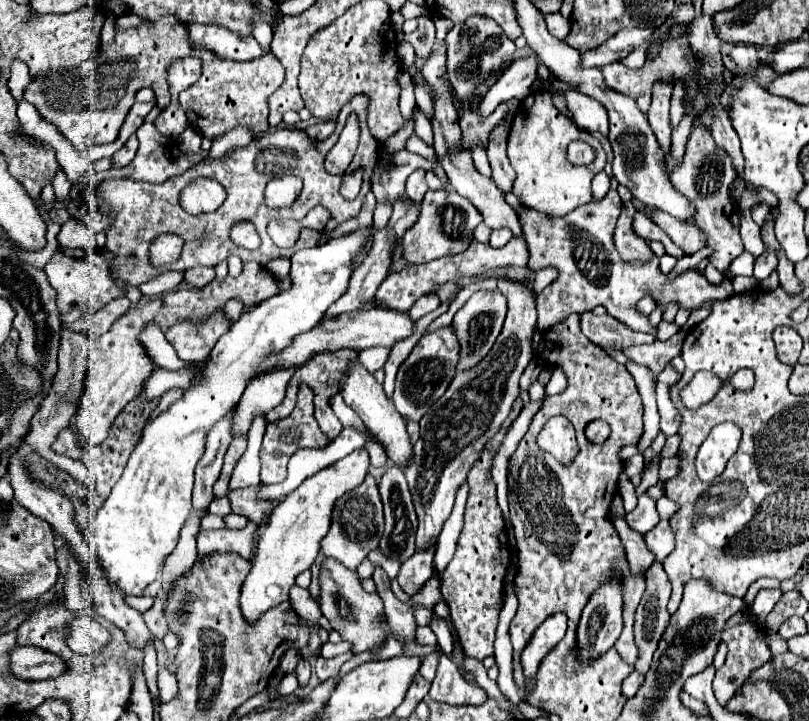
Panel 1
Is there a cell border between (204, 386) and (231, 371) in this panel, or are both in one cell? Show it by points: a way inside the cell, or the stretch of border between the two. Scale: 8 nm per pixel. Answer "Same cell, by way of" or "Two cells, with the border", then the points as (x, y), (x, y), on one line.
Same cell, by way of (218, 380)

